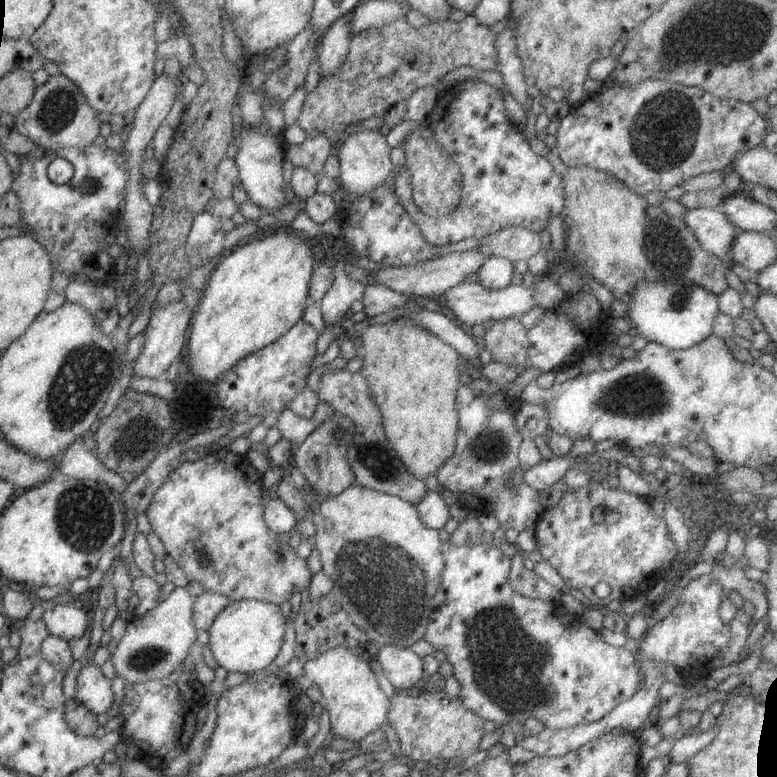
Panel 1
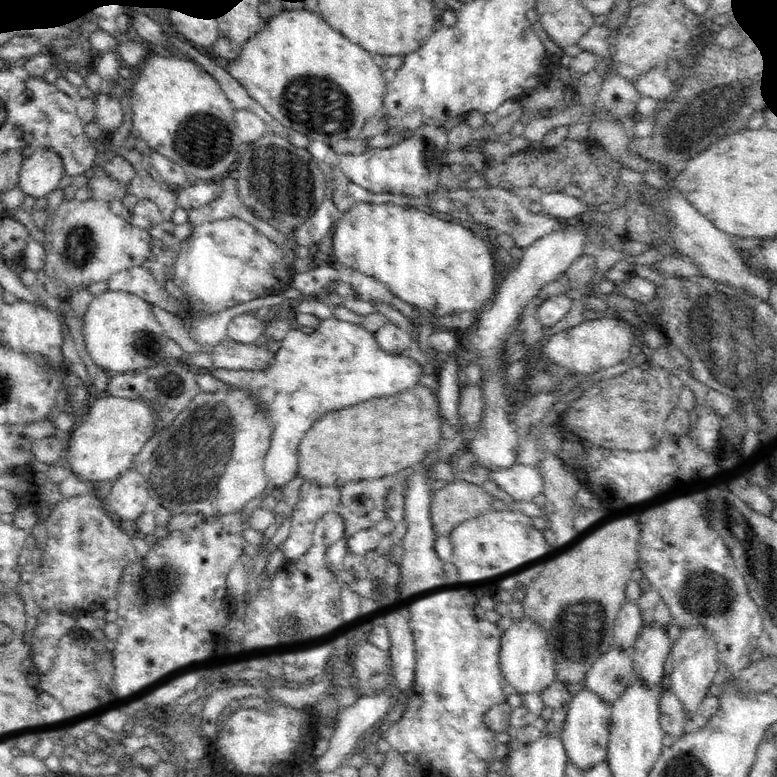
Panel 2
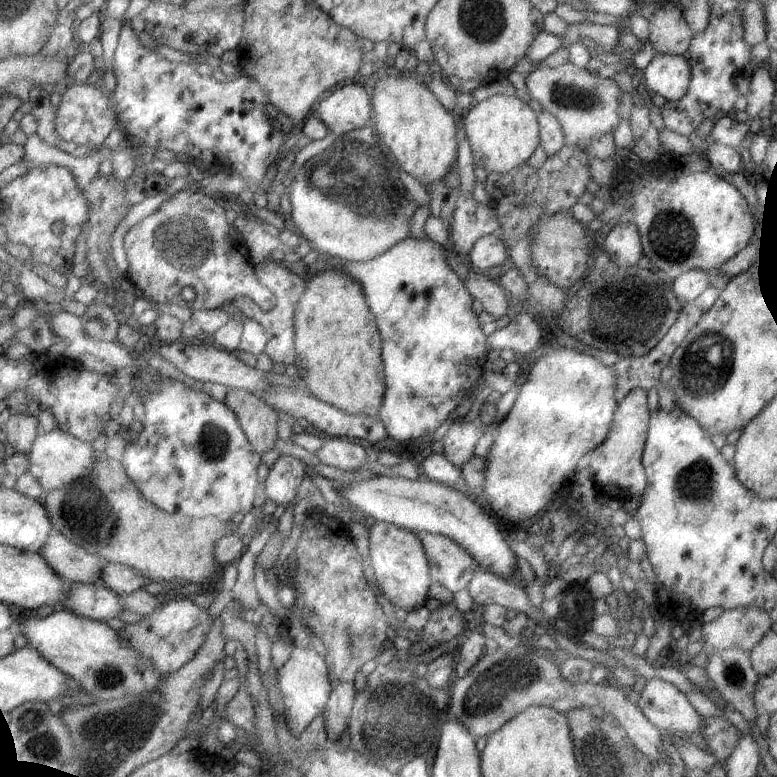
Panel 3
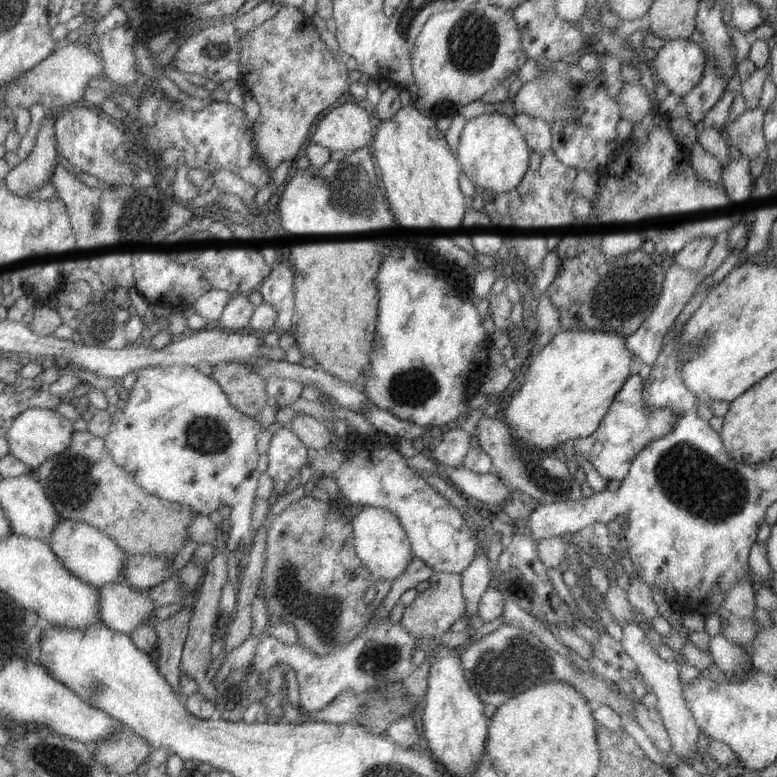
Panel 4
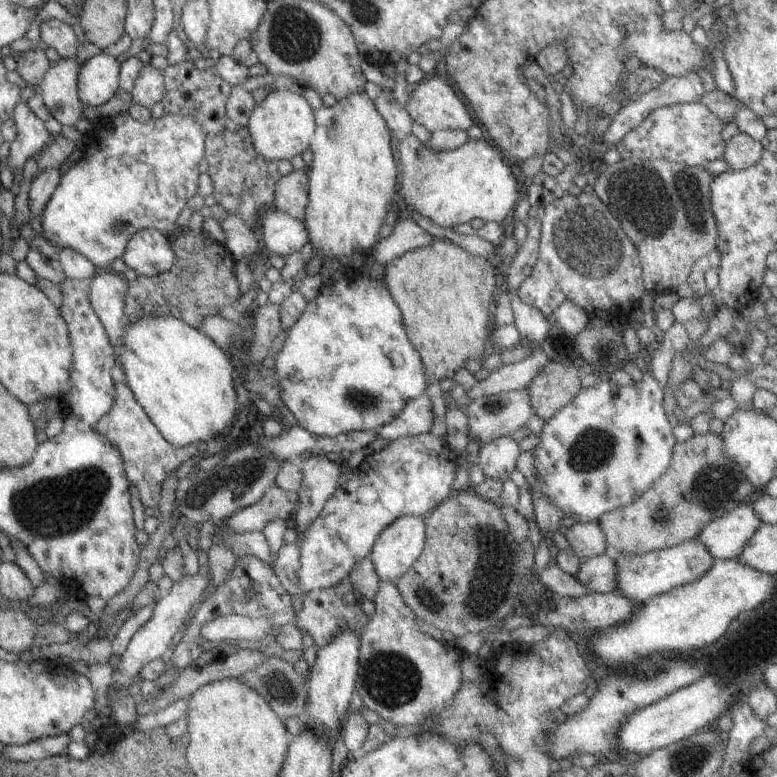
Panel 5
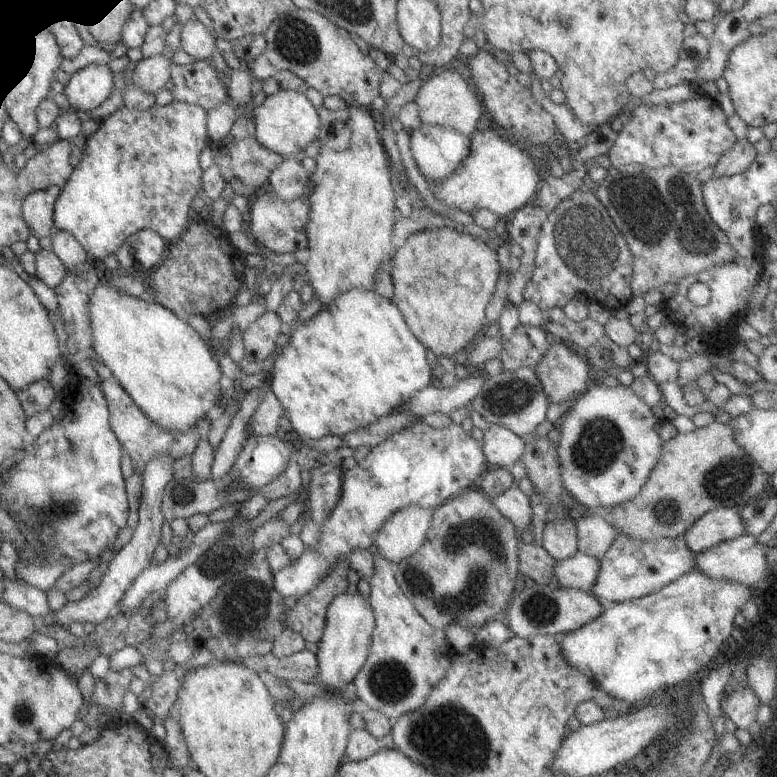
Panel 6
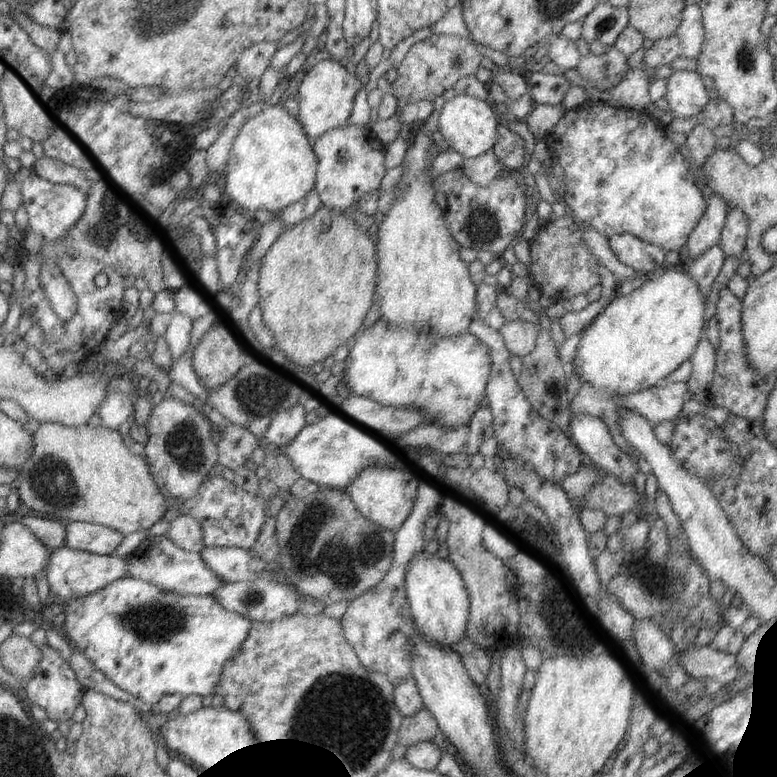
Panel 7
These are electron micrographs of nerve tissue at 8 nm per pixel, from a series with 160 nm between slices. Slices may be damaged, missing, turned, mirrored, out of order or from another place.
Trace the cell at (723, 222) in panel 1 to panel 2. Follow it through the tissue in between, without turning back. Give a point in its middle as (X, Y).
(628, 621)

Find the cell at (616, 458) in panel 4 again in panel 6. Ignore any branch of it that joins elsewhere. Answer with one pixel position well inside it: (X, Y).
(141, 438)

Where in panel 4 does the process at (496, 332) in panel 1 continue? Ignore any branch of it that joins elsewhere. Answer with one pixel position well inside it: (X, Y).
(248, 391)

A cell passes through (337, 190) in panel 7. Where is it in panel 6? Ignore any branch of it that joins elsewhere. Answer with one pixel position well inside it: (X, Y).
(437, 150)

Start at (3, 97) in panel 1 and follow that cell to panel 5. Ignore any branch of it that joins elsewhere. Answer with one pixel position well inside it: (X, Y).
(12, 631)

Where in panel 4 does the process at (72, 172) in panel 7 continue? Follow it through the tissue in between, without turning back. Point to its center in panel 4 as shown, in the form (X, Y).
(39, 169)

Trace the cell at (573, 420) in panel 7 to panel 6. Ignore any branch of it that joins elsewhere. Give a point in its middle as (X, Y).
(98, 606)

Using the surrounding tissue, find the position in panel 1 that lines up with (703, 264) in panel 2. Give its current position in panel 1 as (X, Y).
(329, 64)

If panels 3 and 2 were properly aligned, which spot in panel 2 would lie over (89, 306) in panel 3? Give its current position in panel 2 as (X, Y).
(367, 677)

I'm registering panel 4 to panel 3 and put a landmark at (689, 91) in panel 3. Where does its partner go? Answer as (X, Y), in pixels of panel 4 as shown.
(696, 79)

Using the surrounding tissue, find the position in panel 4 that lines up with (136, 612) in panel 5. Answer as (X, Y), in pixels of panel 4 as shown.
(641, 607)

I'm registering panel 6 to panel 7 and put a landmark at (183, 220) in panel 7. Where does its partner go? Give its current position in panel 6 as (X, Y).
(578, 202)

